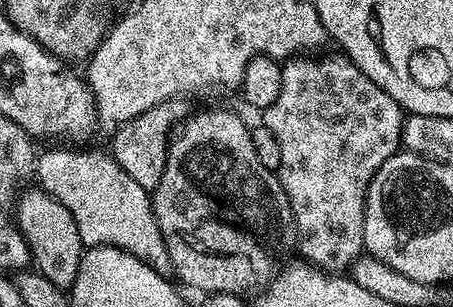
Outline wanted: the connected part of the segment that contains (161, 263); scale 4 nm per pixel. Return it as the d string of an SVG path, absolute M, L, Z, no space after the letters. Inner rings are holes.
M67 148L71 150L47 150L38 155L38 185L53 200L69 210L77 224L82 245L115 246L141 260L164 276L172 273L169 252L157 224L157 216L151 207L151 195L137 180L133 180L115 163L110 153L98 154L95 150Z

